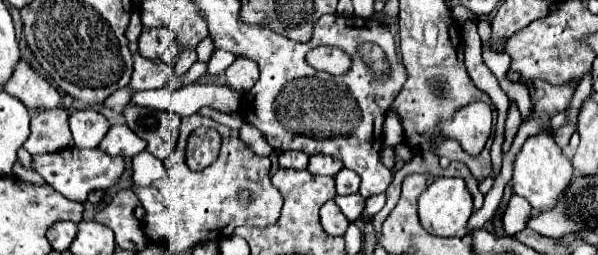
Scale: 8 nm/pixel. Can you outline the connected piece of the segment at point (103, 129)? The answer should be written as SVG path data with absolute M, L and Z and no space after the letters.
M82 109L70 115L70 131L74 135L76 147L96 149L104 135L108 133L108 129L110 121L94 109Z

